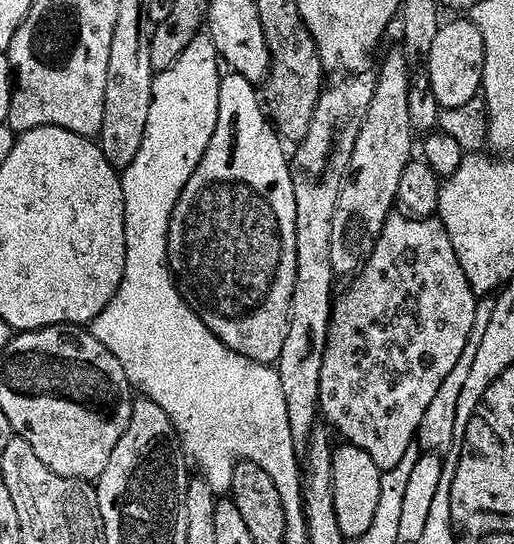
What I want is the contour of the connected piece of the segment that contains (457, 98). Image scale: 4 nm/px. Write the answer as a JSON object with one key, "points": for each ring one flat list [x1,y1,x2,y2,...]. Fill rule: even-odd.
{"points":[[456,18,453,24,445,23,441,27,427,58,427,70,430,86,441,109,466,106,466,102,481,95,484,83,484,43,482,34,471,19]]}

